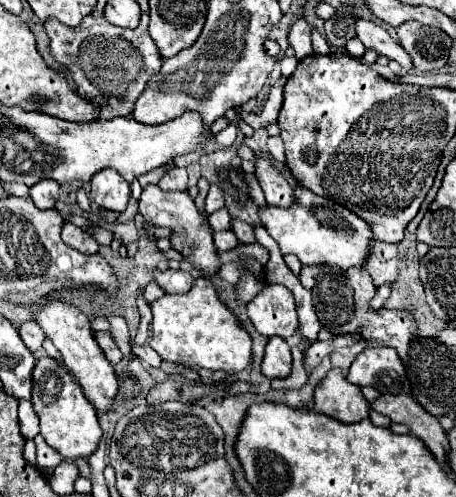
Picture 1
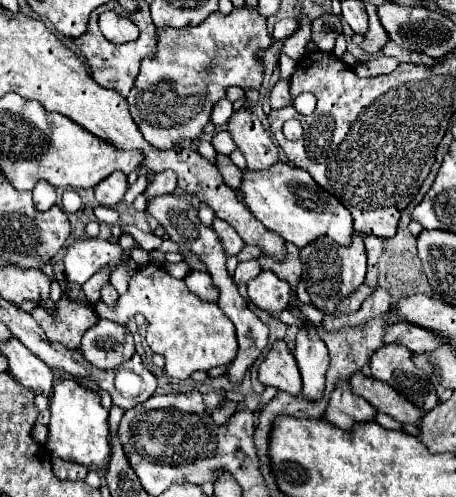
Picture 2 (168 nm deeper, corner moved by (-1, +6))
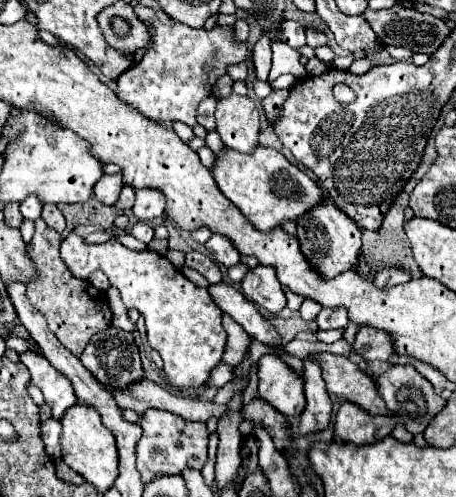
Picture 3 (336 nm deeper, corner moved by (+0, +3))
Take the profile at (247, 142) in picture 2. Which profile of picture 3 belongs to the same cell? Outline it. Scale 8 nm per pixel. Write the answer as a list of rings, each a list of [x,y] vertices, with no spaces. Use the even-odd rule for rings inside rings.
[[[233,93],[219,99],[215,119],[217,133],[229,149],[251,153],[259,147],[259,111],[249,97]]]

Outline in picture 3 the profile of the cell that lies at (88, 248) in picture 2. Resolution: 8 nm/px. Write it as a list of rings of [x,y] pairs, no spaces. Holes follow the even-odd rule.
[[[71,231],[63,243],[61,243],[61,259],[65,261],[67,269],[77,277],[77,279],[89,279],[93,271],[103,271],[113,287],[121,291],[123,305],[127,309],[137,309],[147,327],[147,341],[153,349],[157,349],[163,357],[163,371],[169,377],[169,381],[177,387],[199,387],[209,379],[211,369],[215,369],[221,363],[221,355],[225,349],[227,333],[223,331],[221,325],[221,309],[213,303],[209,297],[207,289],[193,285],[183,273],[169,263],[165,255],[159,255],[155,251],[131,251],[123,247],[117,239],[111,239],[107,243],[87,243],[83,237],[79,237],[75,231]]]

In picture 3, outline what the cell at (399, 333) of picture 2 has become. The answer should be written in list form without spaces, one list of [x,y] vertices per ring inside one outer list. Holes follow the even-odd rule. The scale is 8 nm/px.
[[[361,327],[357,331],[353,347],[367,361],[391,361],[395,357],[395,345],[391,343],[391,335],[375,327]]]

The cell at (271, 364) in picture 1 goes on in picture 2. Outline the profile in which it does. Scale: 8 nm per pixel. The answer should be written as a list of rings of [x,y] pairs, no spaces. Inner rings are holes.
[[[278,340],[266,354],[260,364],[258,380],[264,386],[274,386],[280,392],[288,392],[292,396],[300,396],[302,392],[302,378],[296,366],[296,358],[286,348],[286,342]]]

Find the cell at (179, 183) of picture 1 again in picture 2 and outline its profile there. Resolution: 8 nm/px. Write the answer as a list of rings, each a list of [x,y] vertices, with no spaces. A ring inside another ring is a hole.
[[[160,172],[154,176],[154,180],[148,184],[144,196],[146,202],[150,202],[156,196],[166,196],[176,190],[176,174],[174,172]]]

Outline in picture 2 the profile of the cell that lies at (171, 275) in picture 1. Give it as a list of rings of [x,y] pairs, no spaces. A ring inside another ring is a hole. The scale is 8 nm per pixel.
[[[192,270],[184,282],[188,284],[188,288],[202,300],[208,300],[208,302],[216,302],[218,300],[218,288],[214,286],[212,278],[208,272],[196,272]]]

